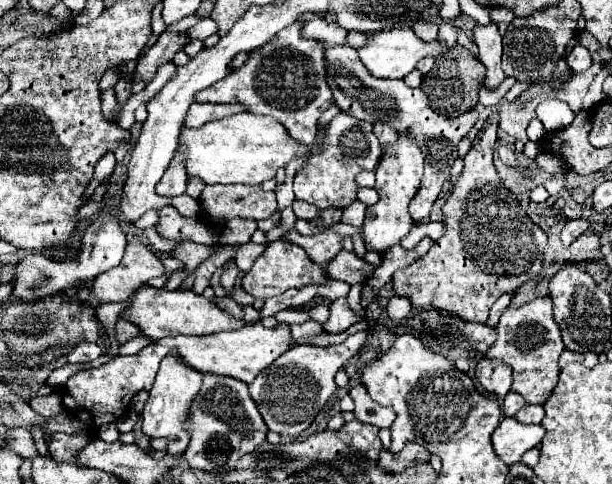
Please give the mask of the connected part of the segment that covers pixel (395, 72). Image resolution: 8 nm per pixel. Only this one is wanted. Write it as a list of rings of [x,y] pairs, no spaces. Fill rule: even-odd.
[[[402,27],[402,29],[384,29],[378,31],[374,35],[370,35],[368,43],[364,47],[358,49],[358,57],[364,63],[364,67],[374,75],[374,77],[382,77],[382,79],[404,79],[408,75],[408,71],[412,71],[416,67],[416,63],[428,55],[438,57],[446,53],[446,45],[432,41],[432,43],[424,43],[420,41],[414,31],[410,27]]]

